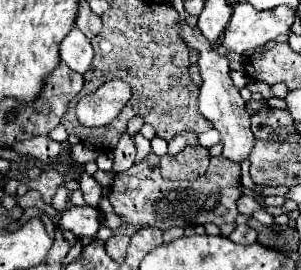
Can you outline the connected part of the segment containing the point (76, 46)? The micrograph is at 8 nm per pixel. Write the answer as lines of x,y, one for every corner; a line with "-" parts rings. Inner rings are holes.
77,27
61,43
61,61
77,73
85,73
93,61
93,47

